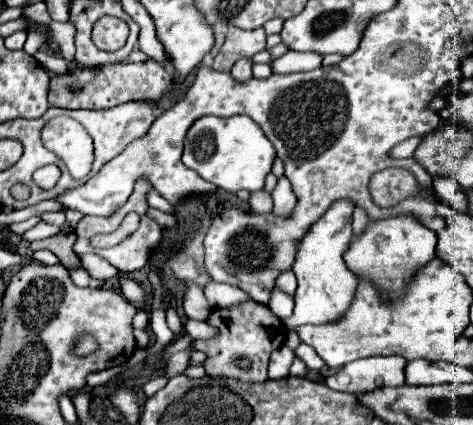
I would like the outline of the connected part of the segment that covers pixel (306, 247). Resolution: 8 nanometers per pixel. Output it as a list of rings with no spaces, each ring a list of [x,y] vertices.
[[[349,200],[335,202],[325,212],[325,216],[309,228],[309,232],[299,242],[297,258],[293,264],[293,272],[297,276],[299,288],[295,294],[295,312],[291,318],[283,320],[287,330],[293,330],[295,326],[301,326],[305,322],[309,324],[337,322],[349,310],[349,304],[353,302],[359,284],[357,276],[345,266],[343,260],[343,254],[349,250],[353,238],[351,214],[353,214],[353,204]]]

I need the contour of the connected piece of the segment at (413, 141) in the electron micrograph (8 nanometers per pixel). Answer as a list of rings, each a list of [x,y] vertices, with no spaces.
[[[416,136],[403,141],[391,150],[391,156],[399,159],[412,157],[421,140],[421,136]]]

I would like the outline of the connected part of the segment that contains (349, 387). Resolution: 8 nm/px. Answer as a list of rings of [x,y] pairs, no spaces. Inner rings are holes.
[[[373,356],[351,362],[325,378],[325,384],[339,392],[367,394],[383,386],[405,384],[405,364],[401,356]]]

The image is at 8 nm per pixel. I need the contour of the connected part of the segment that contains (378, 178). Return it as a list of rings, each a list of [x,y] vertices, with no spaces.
[[[385,168],[373,174],[369,182],[369,194],[377,206],[397,206],[401,200],[419,192],[419,182],[405,168]]]

